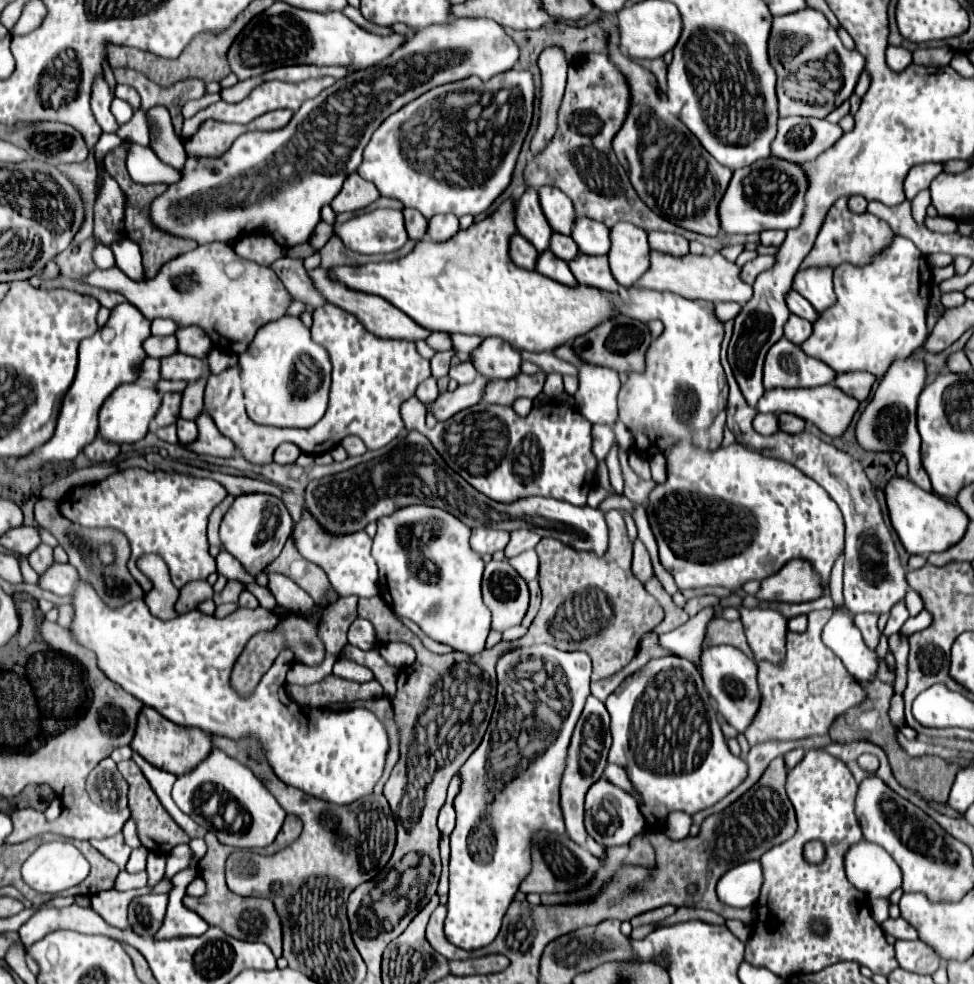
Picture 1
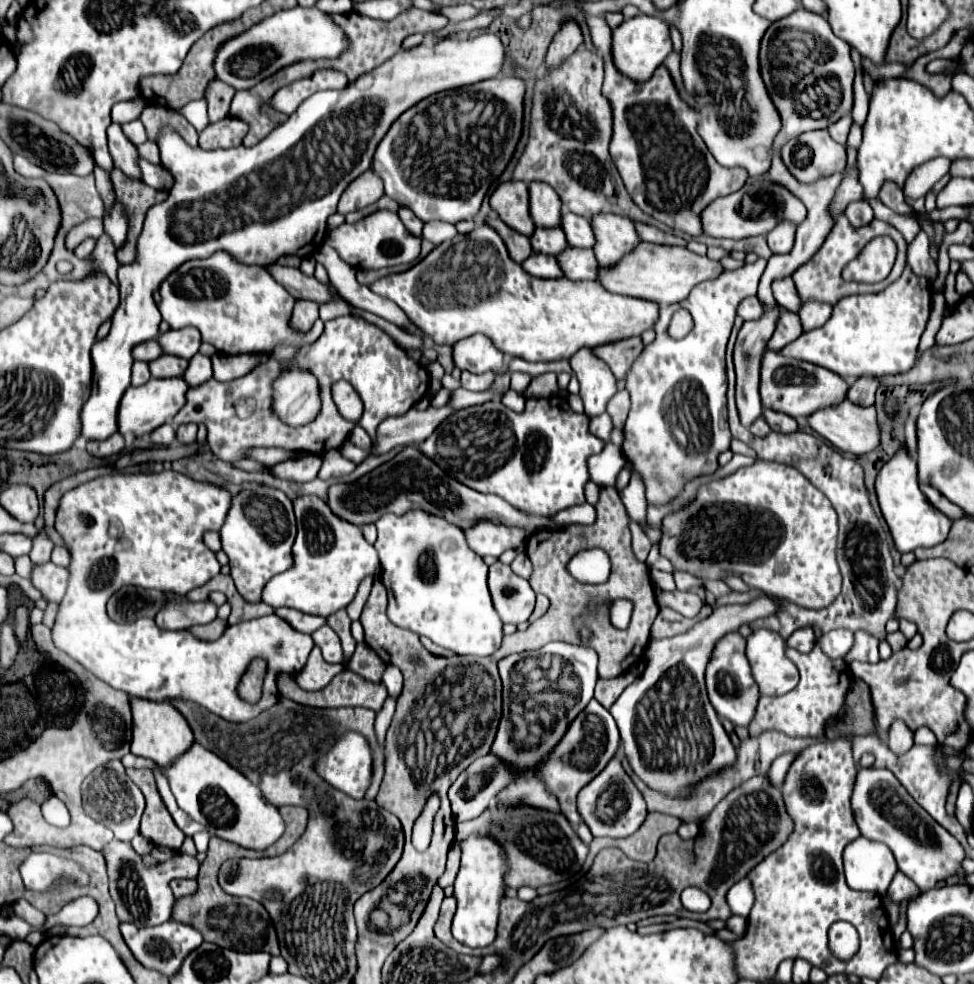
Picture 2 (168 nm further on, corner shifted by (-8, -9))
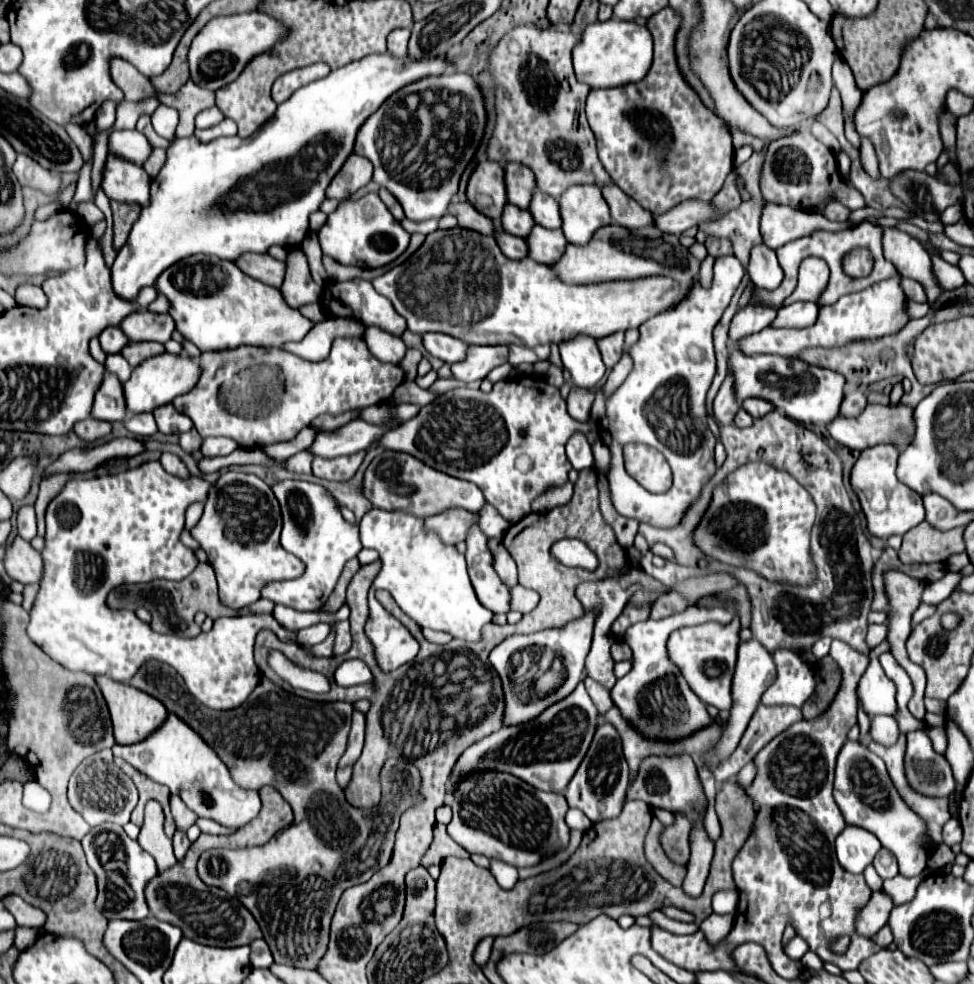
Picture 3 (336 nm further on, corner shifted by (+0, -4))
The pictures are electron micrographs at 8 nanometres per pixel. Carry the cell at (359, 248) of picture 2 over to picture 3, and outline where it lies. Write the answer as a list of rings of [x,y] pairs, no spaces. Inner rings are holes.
[[[368,192],[360,200],[340,200],[338,208],[328,214],[326,224],[318,230],[322,252],[332,256],[340,264],[352,264],[360,268],[380,268],[394,262],[410,242],[410,234],[392,218],[378,194]]]

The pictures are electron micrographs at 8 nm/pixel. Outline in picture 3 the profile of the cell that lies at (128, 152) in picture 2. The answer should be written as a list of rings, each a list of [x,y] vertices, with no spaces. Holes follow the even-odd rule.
[[[116,156],[106,160],[102,190],[116,202],[138,204],[142,208],[150,204],[150,176],[144,168]]]

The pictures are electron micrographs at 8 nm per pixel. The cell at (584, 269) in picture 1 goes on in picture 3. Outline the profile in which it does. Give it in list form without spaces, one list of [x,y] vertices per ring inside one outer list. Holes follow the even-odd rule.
[[[534,226],[526,244],[530,246],[530,258],[532,260],[550,266],[564,252],[566,238],[564,238],[562,230],[546,230],[542,226]]]

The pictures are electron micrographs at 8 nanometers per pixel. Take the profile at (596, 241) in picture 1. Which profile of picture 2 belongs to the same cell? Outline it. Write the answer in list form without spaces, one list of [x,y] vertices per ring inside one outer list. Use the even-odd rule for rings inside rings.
[[[566,211],[562,215],[562,231],[566,233],[570,247],[582,247],[582,249],[594,247],[594,231],[588,219]]]

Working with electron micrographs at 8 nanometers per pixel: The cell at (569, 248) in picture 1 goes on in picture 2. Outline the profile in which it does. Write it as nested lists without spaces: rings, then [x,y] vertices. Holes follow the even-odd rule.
[[[536,229],[534,235],[530,237],[532,241],[532,249],[536,253],[544,253],[544,255],[554,255],[558,257],[562,251],[566,251],[568,243],[566,243],[566,235],[562,229]]]

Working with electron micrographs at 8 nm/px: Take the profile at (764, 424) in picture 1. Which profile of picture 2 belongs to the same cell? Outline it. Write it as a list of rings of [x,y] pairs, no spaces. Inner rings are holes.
[[[758,417],[758,419],[752,423],[750,431],[752,431],[752,435],[756,435],[756,437],[766,437],[766,435],[772,433],[772,429],[770,429],[770,425],[766,423],[764,417]]]

